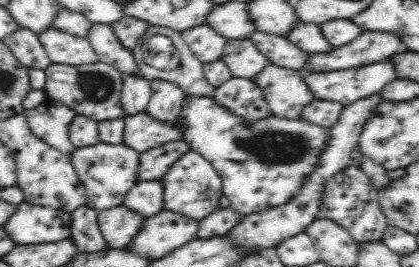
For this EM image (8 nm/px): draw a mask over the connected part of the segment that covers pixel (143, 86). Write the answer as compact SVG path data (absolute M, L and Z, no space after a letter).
M124 76L120 102L125 116L144 112L151 96L152 87L148 79L142 76Z

